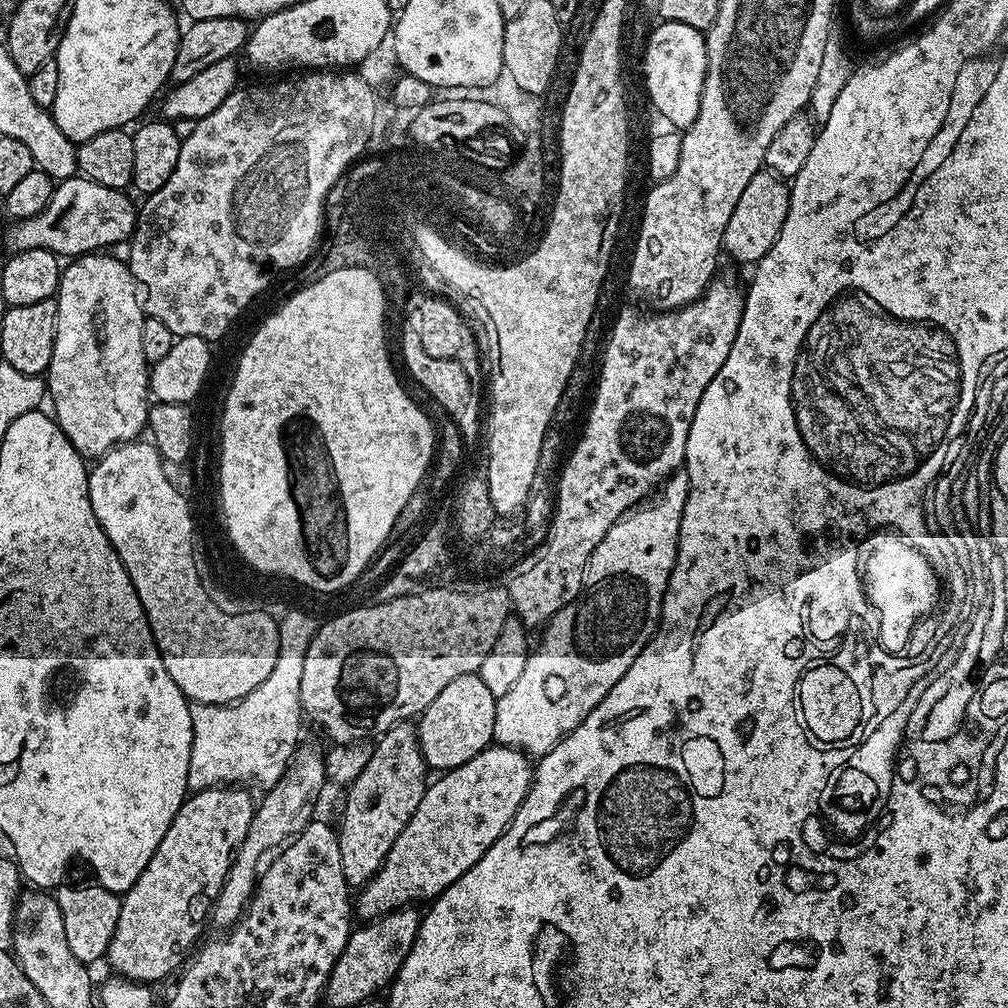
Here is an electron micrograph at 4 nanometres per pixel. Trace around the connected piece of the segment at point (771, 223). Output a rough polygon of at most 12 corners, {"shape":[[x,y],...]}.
{"shape":[[760,169],[724,231],[723,251],[759,263],[789,213],[789,185]]}

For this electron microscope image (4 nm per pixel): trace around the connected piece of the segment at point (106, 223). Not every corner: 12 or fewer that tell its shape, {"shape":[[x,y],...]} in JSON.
{"shape":[[79,174],[47,206],[9,223],[9,253],[75,258],[123,245],[136,228],[127,191]]}

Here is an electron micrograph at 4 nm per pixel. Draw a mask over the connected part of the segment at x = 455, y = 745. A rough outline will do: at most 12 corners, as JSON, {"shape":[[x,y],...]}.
{"shape":[[480,675],[454,678],[418,717],[440,774],[493,743],[497,699]]}

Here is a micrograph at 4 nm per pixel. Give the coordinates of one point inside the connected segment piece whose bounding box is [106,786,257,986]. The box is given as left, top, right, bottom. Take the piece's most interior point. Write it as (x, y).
(161, 916)

